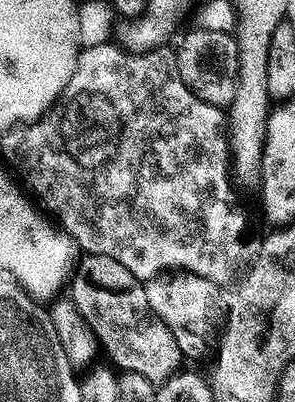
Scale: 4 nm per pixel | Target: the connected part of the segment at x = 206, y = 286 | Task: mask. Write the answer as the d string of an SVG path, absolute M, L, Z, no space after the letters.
M194 273L178 275L162 275L152 277L144 282L147 291L147 303L151 303L151 311L163 319L167 331L175 335L175 343L179 343L182 358L197 361L214 352L219 330L223 325L223 309L217 306L219 287L207 279Z

